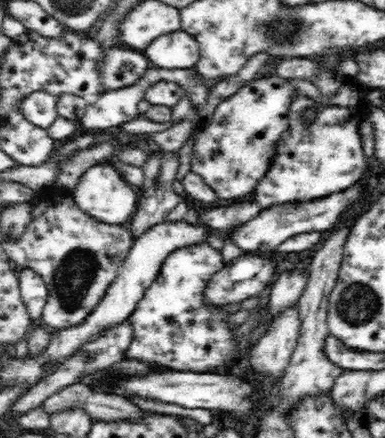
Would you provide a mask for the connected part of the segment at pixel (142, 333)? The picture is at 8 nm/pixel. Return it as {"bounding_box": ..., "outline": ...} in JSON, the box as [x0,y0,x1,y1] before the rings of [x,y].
{"bounding_box":[125,242,238,374],"outline":[[[208,242],[170,253],[162,263],[158,277],[146,288],[129,317],[132,336],[125,359],[203,374],[214,372],[214,369],[222,367],[222,363],[232,361],[238,347],[236,329],[228,323],[232,313],[226,313],[224,307],[204,305],[206,286],[224,266],[221,251],[211,248]]]}

